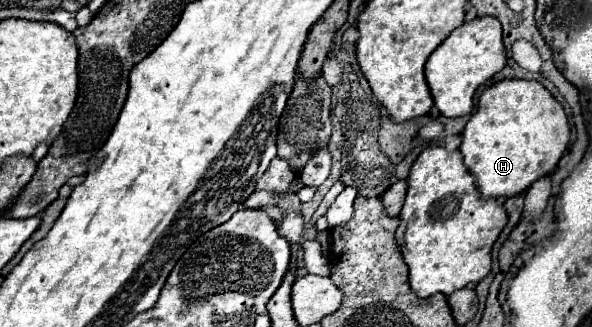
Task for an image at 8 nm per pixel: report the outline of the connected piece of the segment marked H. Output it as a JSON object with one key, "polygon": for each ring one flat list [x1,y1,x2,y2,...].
{"polygon":[[500,80,488,86,480,98,478,108,462,130,460,152,464,156,464,164,468,172,476,178,476,188,482,198,496,198,500,204,508,196,518,196,526,192,536,180,548,176,554,166,560,162,564,152,570,146,570,124,562,104,540,84,534,80]]}

